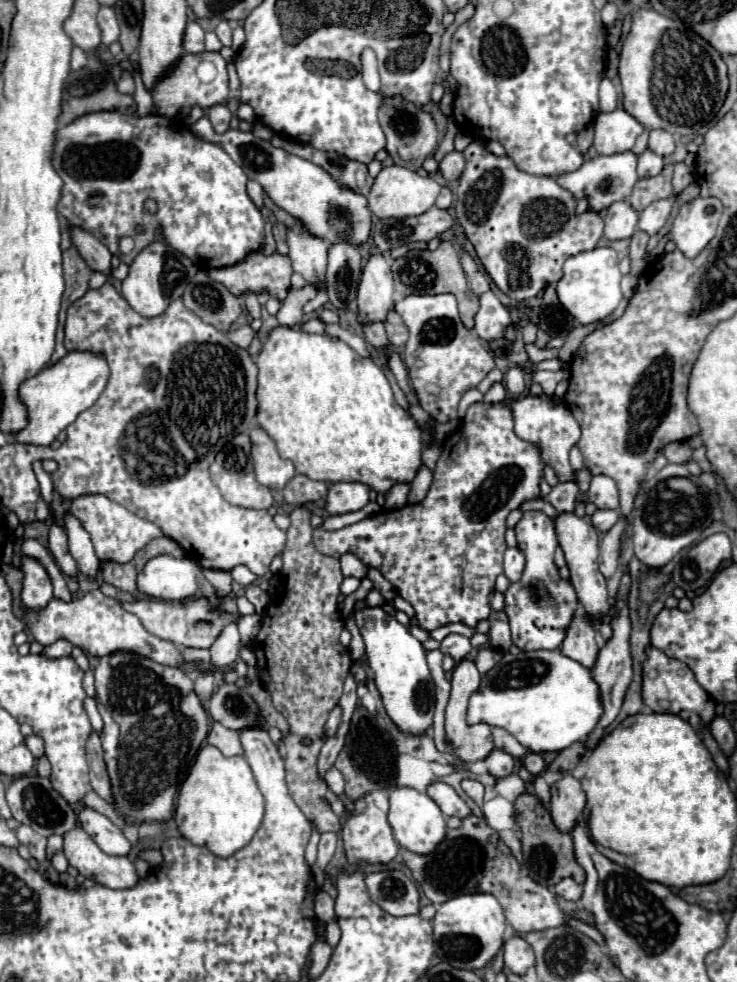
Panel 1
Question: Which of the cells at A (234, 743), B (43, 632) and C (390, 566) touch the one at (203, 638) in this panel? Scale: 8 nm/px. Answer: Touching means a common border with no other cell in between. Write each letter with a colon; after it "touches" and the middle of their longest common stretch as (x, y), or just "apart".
A: apart
B: touches (145, 628)
C: apart

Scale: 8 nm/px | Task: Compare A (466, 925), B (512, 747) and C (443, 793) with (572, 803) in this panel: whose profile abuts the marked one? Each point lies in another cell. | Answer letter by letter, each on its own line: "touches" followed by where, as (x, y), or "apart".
A: apart
B: apart
C: apart

